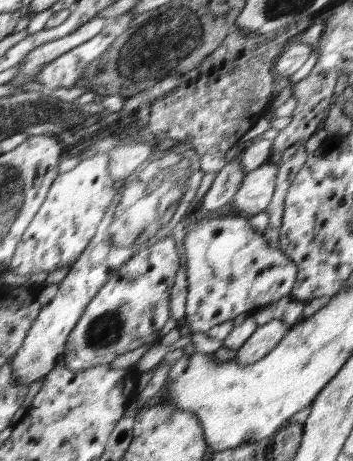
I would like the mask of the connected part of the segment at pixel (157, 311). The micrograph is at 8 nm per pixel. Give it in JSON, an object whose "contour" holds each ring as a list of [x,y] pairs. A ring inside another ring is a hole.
{"contour":[[[172,236],[151,242],[149,246],[141,245],[141,250],[137,251],[136,257],[131,258],[121,267],[119,273],[107,282],[84,310],[83,316],[77,321],[68,338],[67,349],[60,363],[75,371],[92,369],[95,366],[110,364],[111,360],[115,360],[115,356],[119,354],[125,354],[129,350],[153,342],[155,336],[158,336],[157,332],[165,326],[165,322],[170,317],[169,294],[172,294],[173,282],[176,282],[177,268],[179,268],[179,252]]]}

